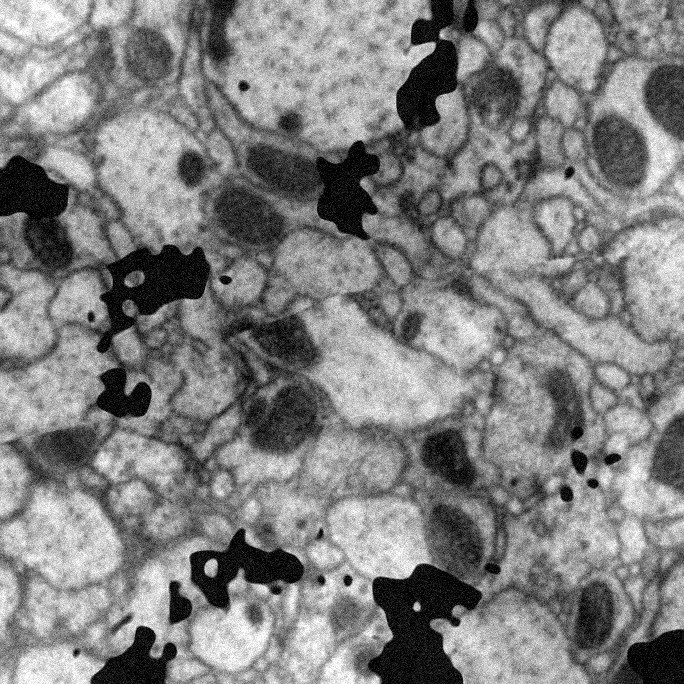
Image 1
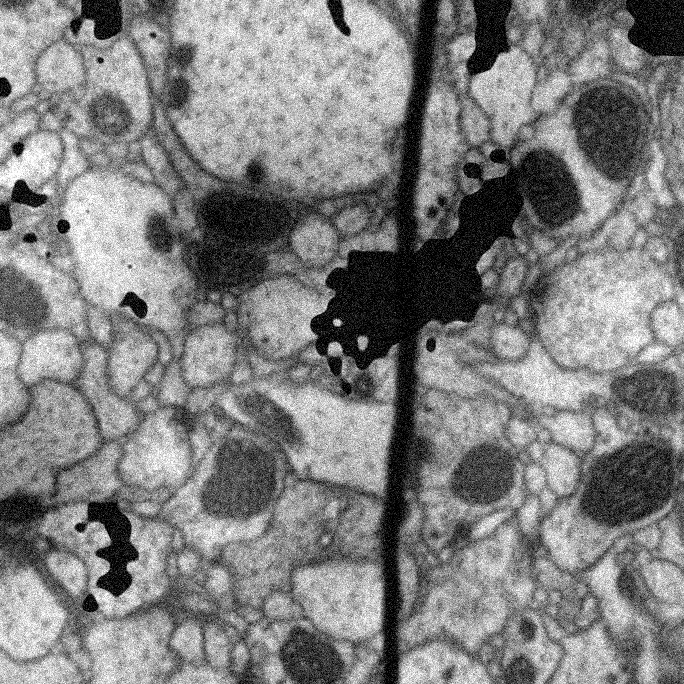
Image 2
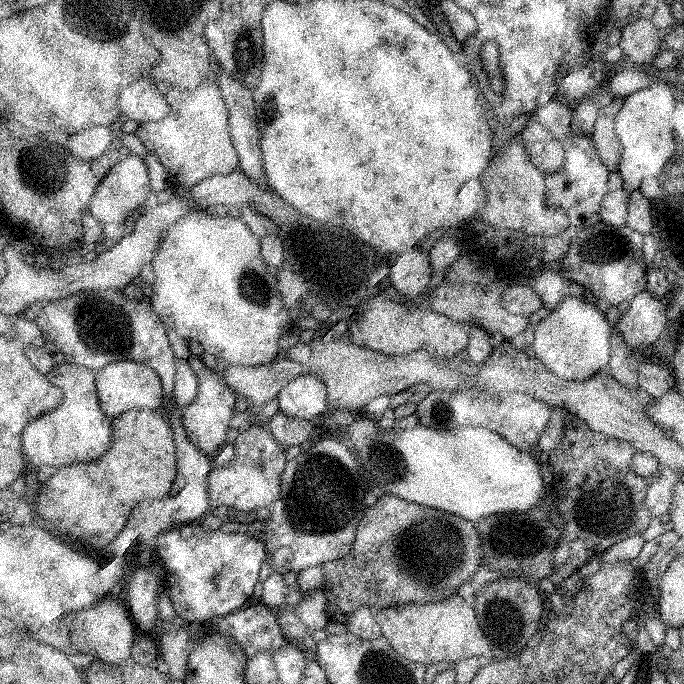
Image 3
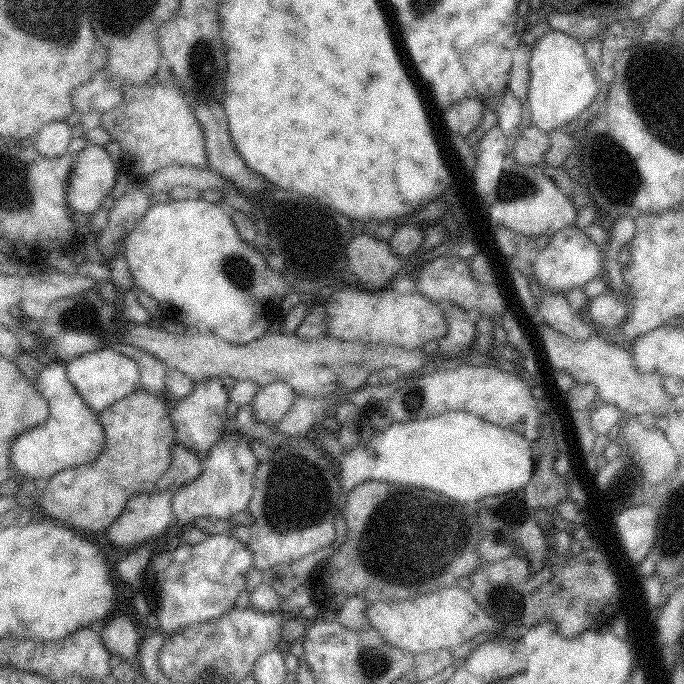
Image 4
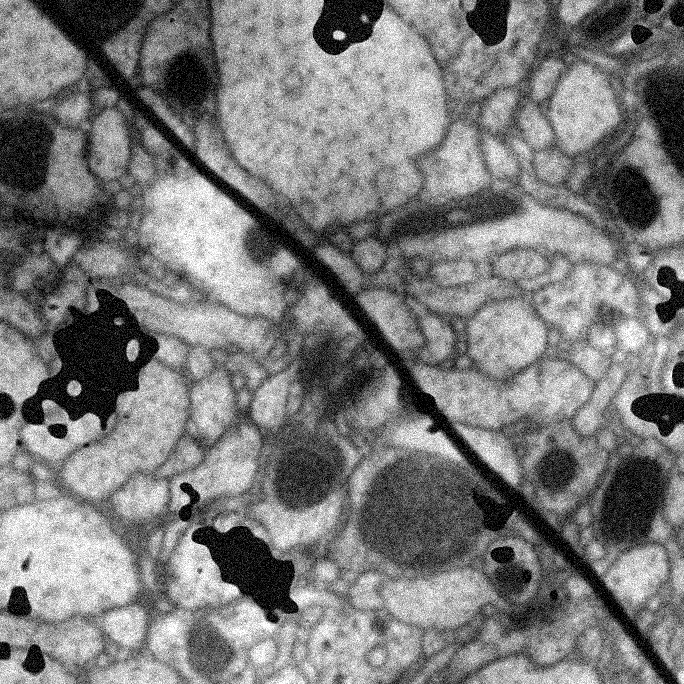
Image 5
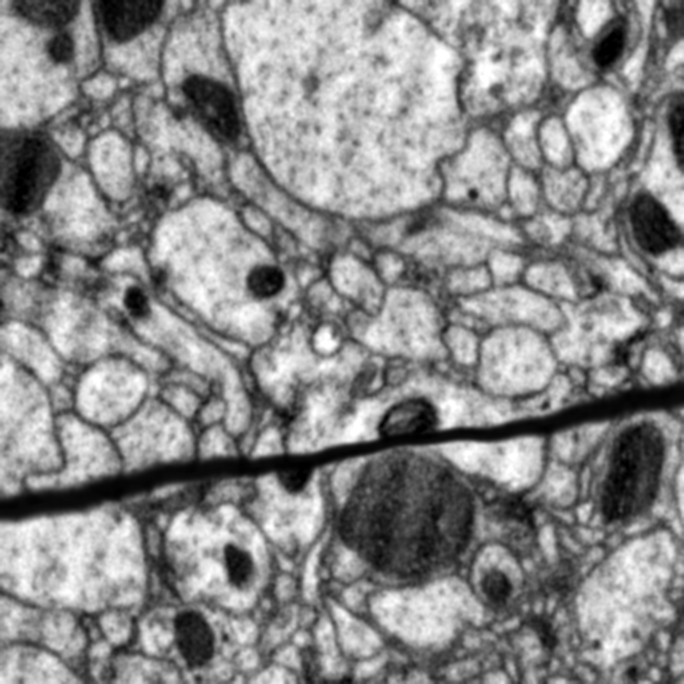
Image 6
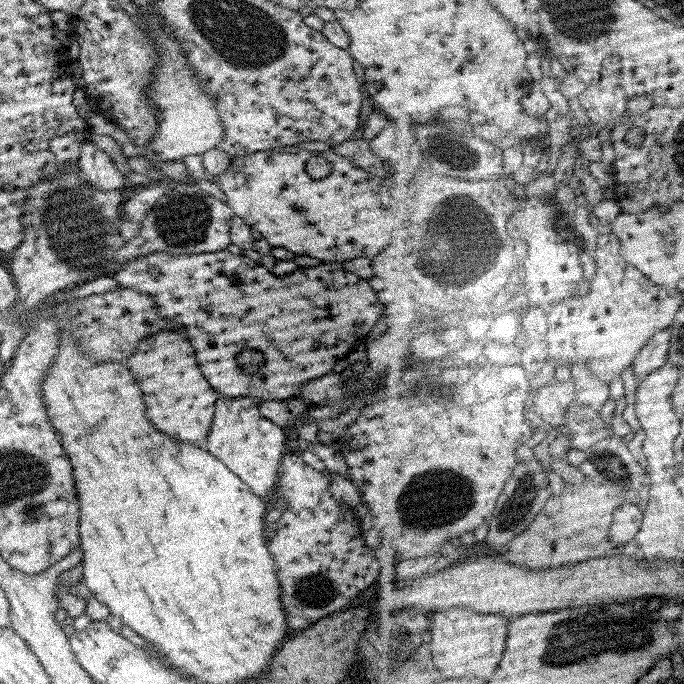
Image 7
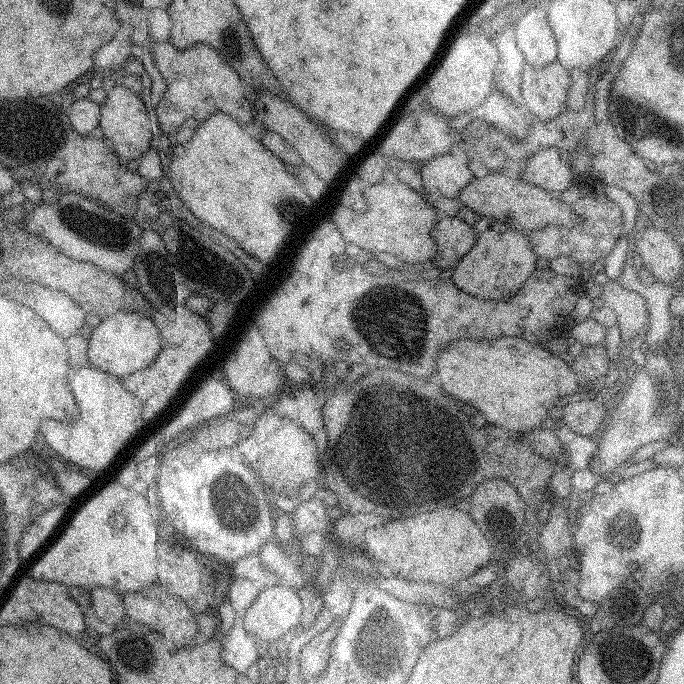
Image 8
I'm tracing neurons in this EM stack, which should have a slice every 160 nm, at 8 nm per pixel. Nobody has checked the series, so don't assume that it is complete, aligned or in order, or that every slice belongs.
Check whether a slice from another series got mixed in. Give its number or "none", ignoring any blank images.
7

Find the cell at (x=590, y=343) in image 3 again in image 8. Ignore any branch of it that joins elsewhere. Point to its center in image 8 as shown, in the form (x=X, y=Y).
(x=498, y=266)

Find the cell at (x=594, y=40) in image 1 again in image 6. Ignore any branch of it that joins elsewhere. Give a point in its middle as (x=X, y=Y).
(x=599, y=121)

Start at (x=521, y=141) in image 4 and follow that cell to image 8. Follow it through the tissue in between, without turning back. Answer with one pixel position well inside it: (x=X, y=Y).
(x=544, y=91)

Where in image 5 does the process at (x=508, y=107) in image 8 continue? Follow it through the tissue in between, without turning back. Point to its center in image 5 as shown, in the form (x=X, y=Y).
(x=503, y=165)

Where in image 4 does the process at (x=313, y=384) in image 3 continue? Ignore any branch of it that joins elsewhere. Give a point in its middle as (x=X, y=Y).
(x=273, y=404)

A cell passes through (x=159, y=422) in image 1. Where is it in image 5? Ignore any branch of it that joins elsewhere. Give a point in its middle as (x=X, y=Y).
(x=143, y=498)

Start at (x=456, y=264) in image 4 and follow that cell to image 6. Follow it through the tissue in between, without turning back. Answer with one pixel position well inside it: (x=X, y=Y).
(x=517, y=304)

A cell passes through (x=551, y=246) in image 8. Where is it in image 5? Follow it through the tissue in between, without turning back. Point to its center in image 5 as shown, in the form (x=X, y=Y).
(x=570, y=306)

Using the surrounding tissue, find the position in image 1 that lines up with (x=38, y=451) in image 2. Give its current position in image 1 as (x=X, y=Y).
(x=67, y=394)

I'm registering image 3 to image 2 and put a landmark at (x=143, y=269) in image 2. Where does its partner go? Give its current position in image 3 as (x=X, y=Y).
(x=218, y=303)

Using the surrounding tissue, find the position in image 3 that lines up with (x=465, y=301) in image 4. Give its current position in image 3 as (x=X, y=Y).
(x=498, y=328)

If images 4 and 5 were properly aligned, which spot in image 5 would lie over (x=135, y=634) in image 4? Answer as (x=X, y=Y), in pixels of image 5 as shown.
(x=136, y=610)

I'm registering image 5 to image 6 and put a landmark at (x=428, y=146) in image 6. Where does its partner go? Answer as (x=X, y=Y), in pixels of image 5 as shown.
(x=417, y=149)

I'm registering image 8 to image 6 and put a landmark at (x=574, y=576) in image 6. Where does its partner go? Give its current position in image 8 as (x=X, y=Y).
(x=575, y=502)

